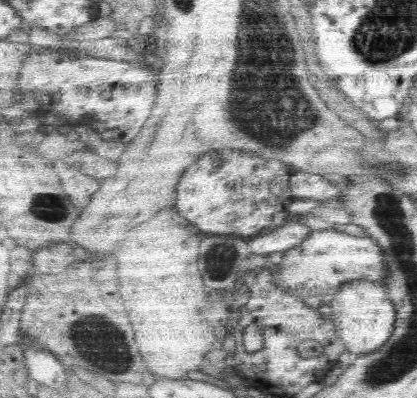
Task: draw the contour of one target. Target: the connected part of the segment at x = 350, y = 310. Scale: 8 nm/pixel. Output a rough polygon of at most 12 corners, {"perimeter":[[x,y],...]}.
{"perimeter":[[381,281],[332,294],[332,322],[351,356],[376,351],[395,308]]}

